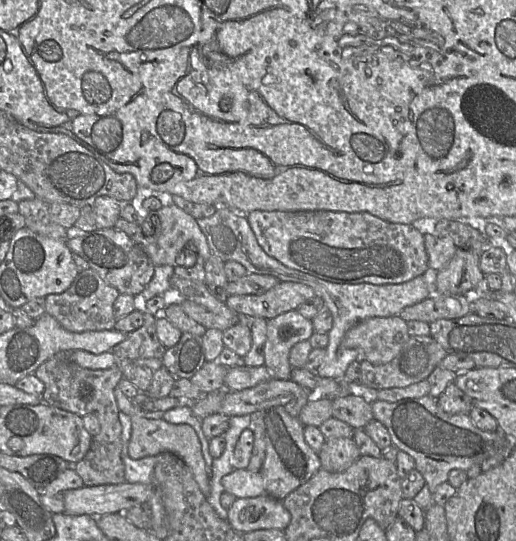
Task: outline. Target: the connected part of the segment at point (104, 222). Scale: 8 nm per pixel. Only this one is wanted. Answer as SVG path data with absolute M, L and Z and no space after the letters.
M100 196L93 203L80 208L81 214L74 225L83 232L114 228L122 206L110 196Z

